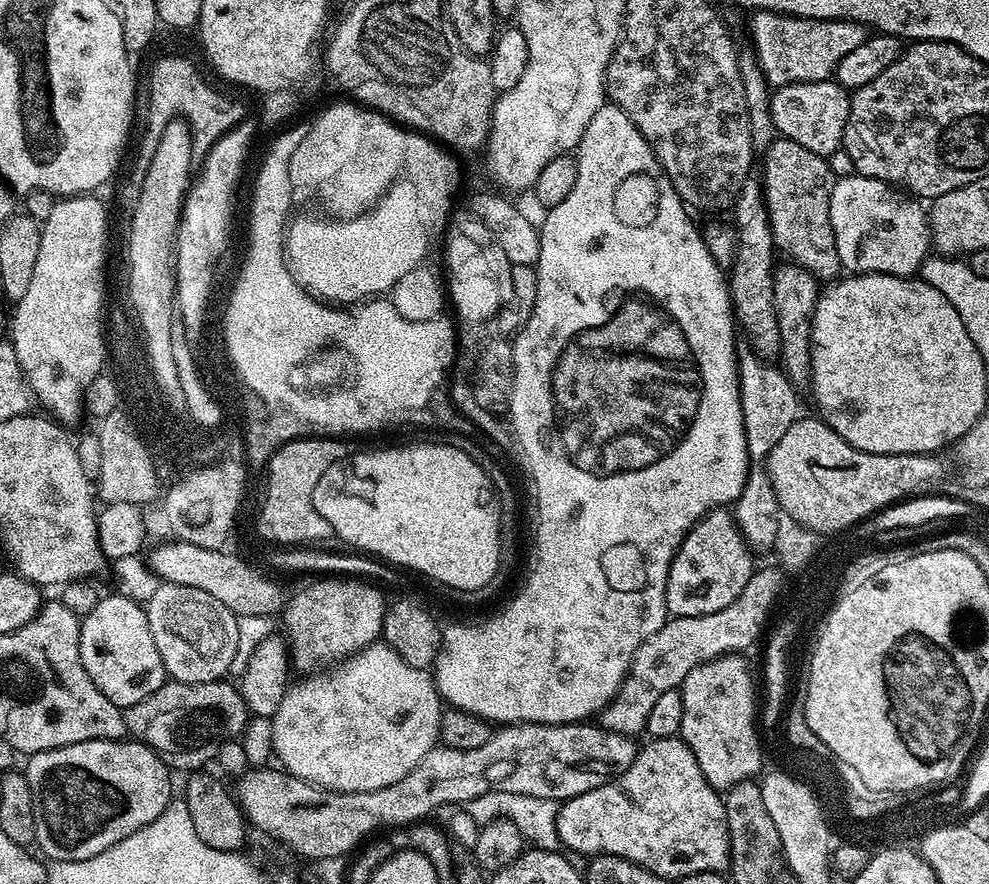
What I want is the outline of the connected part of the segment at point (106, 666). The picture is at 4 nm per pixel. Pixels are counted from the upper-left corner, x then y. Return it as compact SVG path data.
M119 594L105 595L98 606L81 619L80 661L82 666L86 666L86 674L90 674L94 686L98 686L98 690L102 690L102 694L122 710L134 706L134 702L142 702L142 698L154 694L154 690L166 682L164 663L158 654L158 646L154 646L154 634L150 634L147 611L131 598Z

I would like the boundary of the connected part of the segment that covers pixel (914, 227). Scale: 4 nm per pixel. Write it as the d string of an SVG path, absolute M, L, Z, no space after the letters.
M869 176L839 177L830 194L830 222L845 273L877 272L891 276L915 277L920 263L933 247L925 205L919 199L897 190L885 180Z

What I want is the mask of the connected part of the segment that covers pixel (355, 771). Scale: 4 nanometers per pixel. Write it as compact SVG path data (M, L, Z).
M388 643L367 644L362 651L353 652L347 660L337 663L331 670L320 670L315 674L305 675L296 685L294 684L287 689L281 705L271 717L272 751L275 759L280 759L279 767L289 776L297 776L300 780L314 784L318 788L326 788L329 792L369 792L406 778L406 774L410 774L410 770L414 770L414 766L418 766L422 758L426 758L428 751L437 747L440 738L442 701L440 693L436 690L433 673L408 665Z

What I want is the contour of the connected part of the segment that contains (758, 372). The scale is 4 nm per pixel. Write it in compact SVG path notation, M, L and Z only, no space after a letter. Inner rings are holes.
M751 347L739 349L736 373L740 375L740 401L742 402L742 422L746 434L746 446L749 453L767 454L778 446L782 434L790 430L790 426L801 415L800 400L797 389L783 371L775 363L769 362Z

